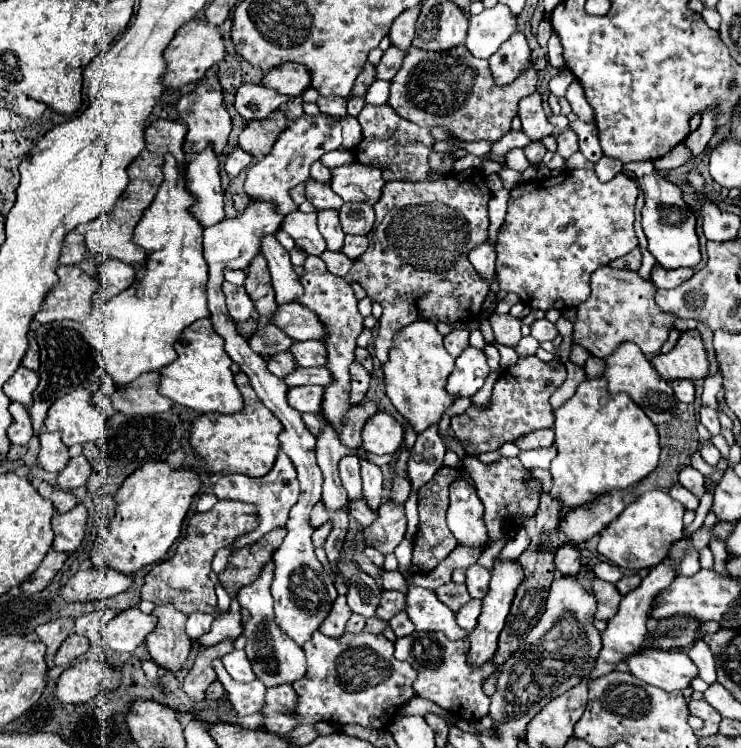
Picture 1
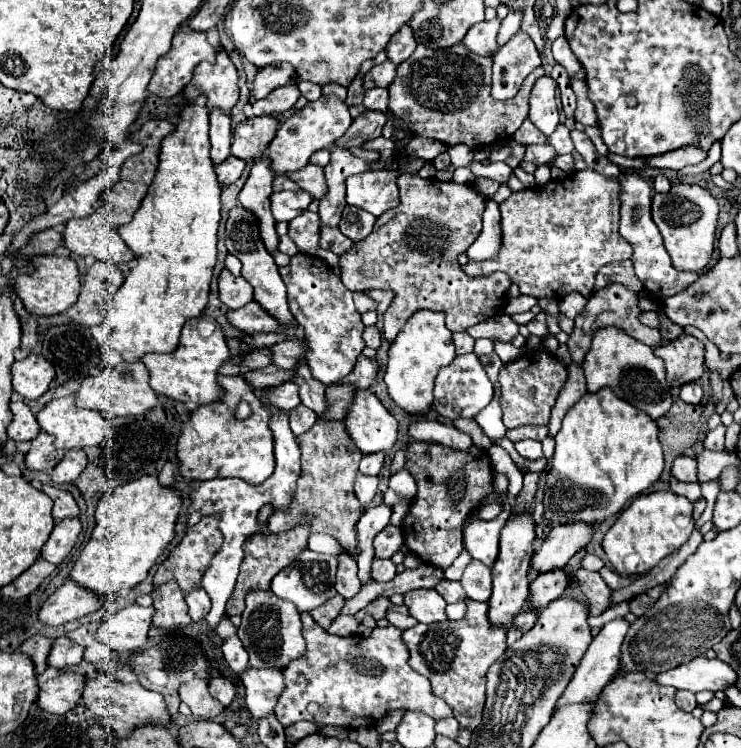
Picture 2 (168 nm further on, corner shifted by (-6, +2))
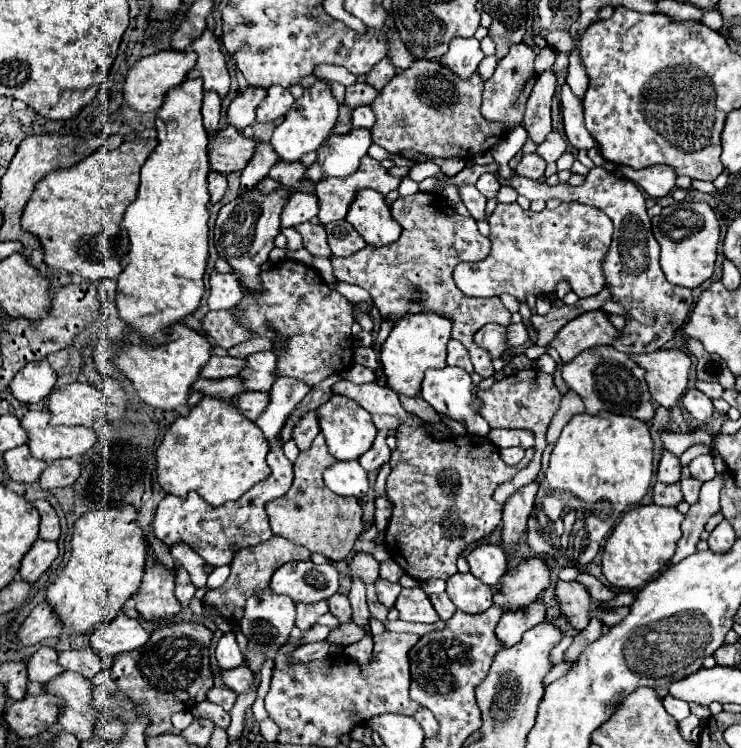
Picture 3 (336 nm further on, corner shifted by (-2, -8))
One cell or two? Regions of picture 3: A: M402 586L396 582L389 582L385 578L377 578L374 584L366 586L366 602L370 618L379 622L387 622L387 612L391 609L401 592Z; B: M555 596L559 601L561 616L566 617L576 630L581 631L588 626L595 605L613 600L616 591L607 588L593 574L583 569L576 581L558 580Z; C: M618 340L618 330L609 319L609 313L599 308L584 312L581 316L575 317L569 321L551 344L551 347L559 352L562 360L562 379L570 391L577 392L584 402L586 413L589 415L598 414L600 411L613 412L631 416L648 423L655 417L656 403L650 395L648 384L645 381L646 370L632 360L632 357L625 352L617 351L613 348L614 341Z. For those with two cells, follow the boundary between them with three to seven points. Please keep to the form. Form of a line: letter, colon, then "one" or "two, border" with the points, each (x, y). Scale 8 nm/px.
A: two, border (374, 584), (376, 597), (388, 608)
B: two, border (576, 581), (578, 580), (586, 588), (595, 604)
C: two, border (612, 346), (596, 345), (588, 347), (563, 365)

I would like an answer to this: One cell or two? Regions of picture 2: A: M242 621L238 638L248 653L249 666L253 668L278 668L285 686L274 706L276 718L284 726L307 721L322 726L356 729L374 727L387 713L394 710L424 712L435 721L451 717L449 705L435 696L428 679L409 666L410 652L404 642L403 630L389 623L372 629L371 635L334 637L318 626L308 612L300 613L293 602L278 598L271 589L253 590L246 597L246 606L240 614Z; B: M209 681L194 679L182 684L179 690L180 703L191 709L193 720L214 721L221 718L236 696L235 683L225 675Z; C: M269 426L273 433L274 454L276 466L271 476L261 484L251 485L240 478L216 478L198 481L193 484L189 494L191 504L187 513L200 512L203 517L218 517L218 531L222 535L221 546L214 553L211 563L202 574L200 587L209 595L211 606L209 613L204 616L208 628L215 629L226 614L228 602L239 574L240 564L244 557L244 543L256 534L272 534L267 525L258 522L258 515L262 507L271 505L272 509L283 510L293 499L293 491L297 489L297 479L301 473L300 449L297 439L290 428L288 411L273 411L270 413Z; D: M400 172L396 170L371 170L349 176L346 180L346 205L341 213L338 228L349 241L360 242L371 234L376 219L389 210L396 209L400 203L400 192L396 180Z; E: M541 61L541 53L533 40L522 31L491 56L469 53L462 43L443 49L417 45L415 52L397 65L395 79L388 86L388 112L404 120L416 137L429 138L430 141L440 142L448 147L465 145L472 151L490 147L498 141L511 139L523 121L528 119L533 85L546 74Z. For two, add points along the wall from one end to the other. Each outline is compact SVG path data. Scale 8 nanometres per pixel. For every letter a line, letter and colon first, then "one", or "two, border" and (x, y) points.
A: two, border (300, 613), (301, 635), (305, 644), (304, 651), (298, 657), (279, 668)
B: two, border (208, 681), (208, 691), (225, 707)
C: one
D: two, border (346, 205), (349, 204), (362, 208), (375, 219)
E: two, border (491, 56), (490, 93), (498, 100), (511, 98), (524, 78), (537, 65), (541, 66)

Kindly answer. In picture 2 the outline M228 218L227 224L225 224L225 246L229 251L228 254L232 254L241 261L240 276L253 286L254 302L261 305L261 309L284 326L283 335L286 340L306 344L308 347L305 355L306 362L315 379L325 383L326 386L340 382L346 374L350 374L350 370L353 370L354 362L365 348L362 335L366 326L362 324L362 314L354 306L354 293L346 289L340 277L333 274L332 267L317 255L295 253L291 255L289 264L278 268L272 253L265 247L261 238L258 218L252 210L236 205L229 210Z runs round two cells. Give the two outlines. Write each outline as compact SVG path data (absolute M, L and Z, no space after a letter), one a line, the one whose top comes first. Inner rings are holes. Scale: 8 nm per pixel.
M241 205L229 210L229 219L225 224L225 246L228 254L239 258L242 267L240 276L245 278L254 288L254 302L261 305L261 309L280 322L286 340L294 340L300 344L306 343L306 336L302 326L297 323L288 306L288 292L279 274L278 265L275 264L272 253L265 247L258 224L256 213Z
M295 253L291 261L279 269L279 274L288 292L289 311L302 326L308 347L306 362L315 379L326 386L340 382L365 348L362 314L354 306L354 293L347 290L340 277L335 276L332 267L317 255Z

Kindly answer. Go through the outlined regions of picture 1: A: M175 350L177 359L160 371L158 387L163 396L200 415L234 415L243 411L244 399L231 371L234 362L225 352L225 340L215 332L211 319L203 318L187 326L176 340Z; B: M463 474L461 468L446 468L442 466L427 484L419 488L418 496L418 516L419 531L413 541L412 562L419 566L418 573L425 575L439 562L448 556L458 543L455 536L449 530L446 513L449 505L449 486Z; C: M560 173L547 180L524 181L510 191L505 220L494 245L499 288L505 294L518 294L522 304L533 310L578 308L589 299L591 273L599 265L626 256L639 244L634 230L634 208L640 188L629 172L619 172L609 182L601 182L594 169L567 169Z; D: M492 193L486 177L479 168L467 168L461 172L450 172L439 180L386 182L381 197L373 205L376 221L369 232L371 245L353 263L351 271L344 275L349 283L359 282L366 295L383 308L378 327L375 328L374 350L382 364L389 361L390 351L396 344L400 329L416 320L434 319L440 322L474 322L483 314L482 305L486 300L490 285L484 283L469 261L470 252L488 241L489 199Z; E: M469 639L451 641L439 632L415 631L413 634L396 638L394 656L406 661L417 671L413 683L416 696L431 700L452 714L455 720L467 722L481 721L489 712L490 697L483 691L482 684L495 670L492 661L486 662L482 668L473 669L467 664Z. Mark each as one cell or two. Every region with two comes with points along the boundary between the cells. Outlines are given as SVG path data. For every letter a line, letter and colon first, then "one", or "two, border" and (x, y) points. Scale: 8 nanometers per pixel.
A: one
B: one
C: one
D: one
E: one

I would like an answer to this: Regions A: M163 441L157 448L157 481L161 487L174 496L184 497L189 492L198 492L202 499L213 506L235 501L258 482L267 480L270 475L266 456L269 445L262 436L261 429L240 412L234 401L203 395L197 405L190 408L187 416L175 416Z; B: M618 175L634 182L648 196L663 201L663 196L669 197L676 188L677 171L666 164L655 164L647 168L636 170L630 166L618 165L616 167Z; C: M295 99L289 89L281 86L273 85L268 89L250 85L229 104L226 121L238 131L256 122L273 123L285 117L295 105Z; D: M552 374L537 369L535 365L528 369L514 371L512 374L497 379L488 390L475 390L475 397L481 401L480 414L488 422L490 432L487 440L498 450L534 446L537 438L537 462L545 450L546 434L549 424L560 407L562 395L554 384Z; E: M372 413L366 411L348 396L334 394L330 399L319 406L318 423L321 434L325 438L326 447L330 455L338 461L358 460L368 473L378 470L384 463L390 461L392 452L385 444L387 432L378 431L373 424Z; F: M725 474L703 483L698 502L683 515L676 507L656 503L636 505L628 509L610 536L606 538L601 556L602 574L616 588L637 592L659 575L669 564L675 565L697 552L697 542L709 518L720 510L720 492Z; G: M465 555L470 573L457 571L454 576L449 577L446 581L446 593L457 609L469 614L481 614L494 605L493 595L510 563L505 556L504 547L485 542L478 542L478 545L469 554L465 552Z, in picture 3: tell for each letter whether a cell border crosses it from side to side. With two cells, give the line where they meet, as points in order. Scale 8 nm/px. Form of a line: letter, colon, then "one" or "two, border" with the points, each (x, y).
A: one
B: one
C: two, border (267, 88), (265, 97), (257, 105), (255, 111), (256, 121)
D: two, border (490, 429), (524, 429), (529, 430), (534, 437)
E: two, border (378, 431), (372, 445), (357, 459)
F: two, border (684, 515), (681, 523), (681, 537), (676, 543), (674, 554), (669, 560), (670, 563)
G: two, border (469, 573), (473, 573), (484, 583), (495, 588)

